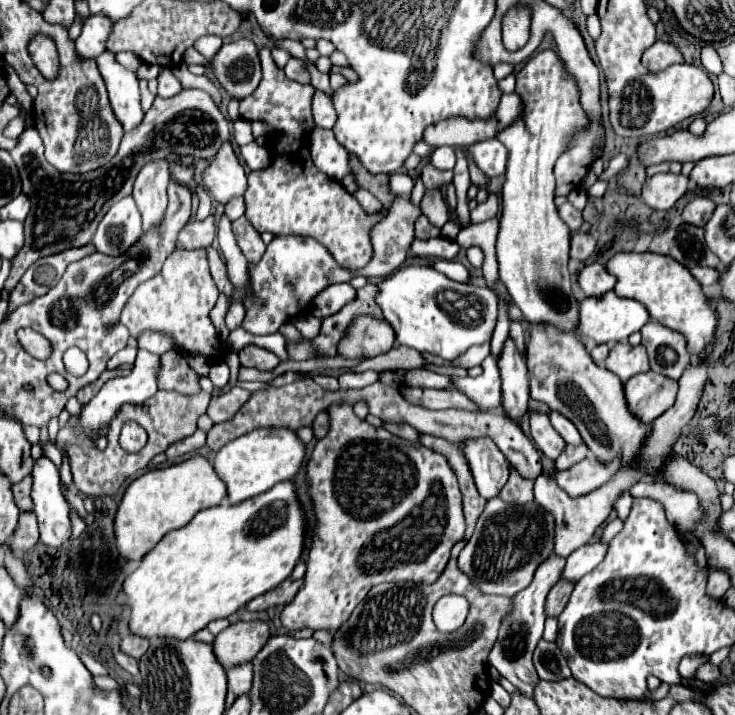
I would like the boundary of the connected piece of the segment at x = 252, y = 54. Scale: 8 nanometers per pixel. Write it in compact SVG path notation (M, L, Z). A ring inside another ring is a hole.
M236 40L224 44L212 60L214 74L220 86L236 100L252 94L262 80L258 48L252 40Z

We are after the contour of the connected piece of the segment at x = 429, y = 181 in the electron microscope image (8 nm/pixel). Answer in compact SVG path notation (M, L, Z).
M432 164L424 166L422 172L420 172L420 176L422 176L422 182L424 182L424 188L426 188L426 190L428 190L428 188L432 190L432 188L444 186L444 184L448 184L448 182L452 180L452 172L440 172L440 170L436 170Z

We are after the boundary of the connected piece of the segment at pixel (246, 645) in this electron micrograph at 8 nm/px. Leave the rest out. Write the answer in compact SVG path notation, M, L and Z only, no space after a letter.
M264 620L234 622L214 638L214 652L222 666L230 668L252 660L268 642L270 626Z

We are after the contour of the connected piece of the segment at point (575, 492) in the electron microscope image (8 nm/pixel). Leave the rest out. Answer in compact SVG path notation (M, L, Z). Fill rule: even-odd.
M588 456L582 462L574 464L570 470L556 472L554 480L570 498L578 498L606 484L616 472L618 460L612 462L610 466L602 466L600 462L596 462L596 458Z

